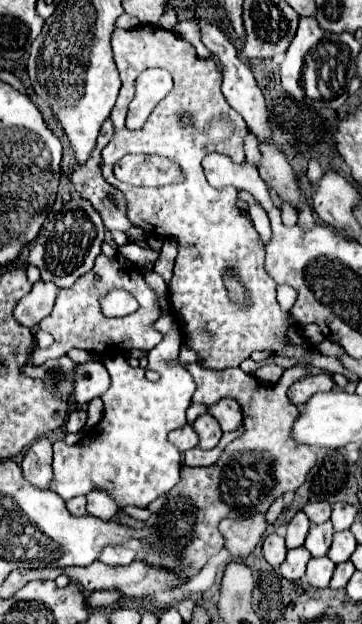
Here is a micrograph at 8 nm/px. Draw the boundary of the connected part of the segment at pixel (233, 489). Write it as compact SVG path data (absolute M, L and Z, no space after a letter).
M188 364L188 372L194 376L196 392L192 402L216 404L220 398L234 398L242 406L246 432L238 440L230 442L216 464L206 468L182 466L180 482L176 488L158 496L148 508L152 512L148 526L154 530L150 538L142 538L142 560L152 566L162 566L168 570L194 572L200 570L208 558L222 550L224 538L218 532L218 524L224 518L242 518L256 512L264 514L270 504L284 492L298 490L312 466L316 464L316 454L306 444L296 444L292 440L292 424L300 410L288 400L286 390L294 380L302 380L310 372L304 366L294 366L284 370L281 378L272 386L262 386L252 374L242 372L242 368L200 368L200 364Z

